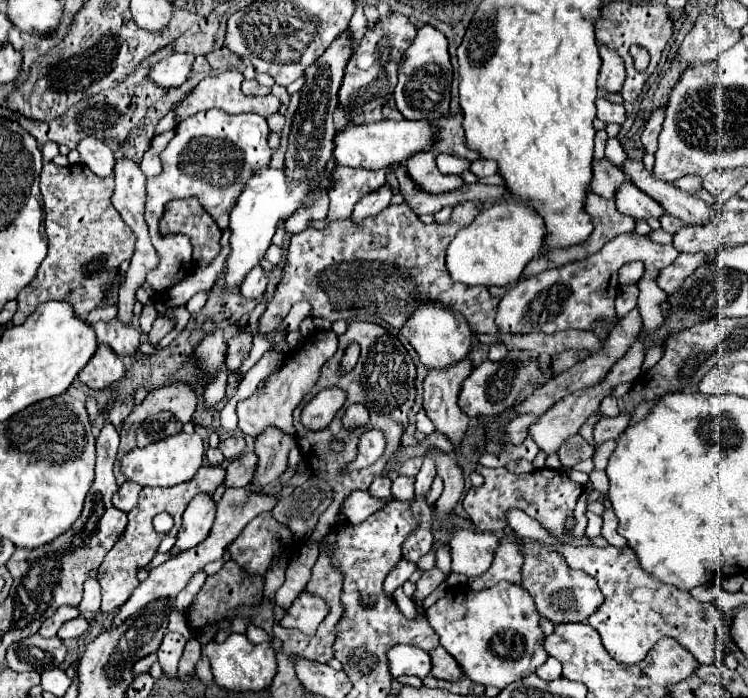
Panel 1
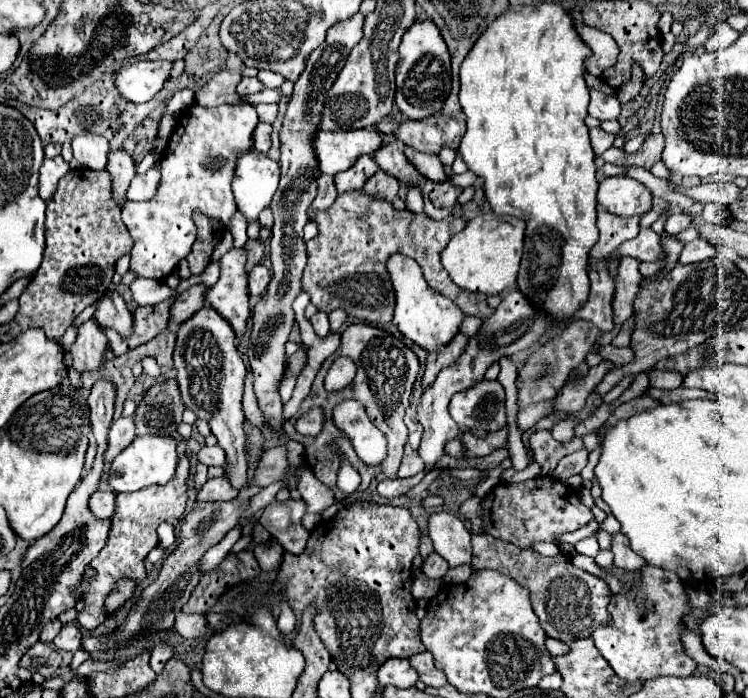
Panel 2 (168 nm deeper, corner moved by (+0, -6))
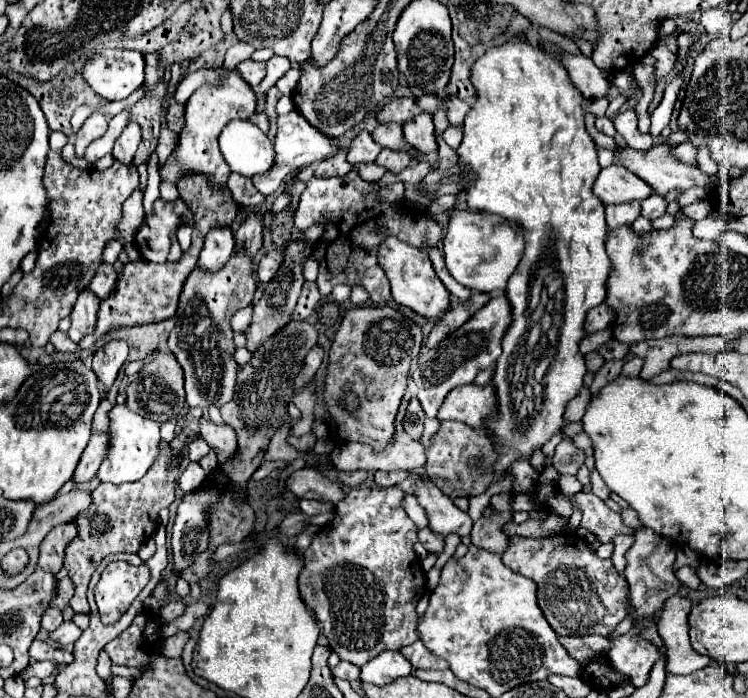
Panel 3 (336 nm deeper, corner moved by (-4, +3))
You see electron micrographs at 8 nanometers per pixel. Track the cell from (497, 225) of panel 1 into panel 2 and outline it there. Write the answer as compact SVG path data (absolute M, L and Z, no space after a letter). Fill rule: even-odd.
M479 215L471 219L463 231L453 235L447 247L441 251L441 263L449 273L451 281L461 289L477 291L483 295L501 295L503 291L513 289L517 283L517 271L523 253L525 223L521 219L515 219L515 223L511 223L505 219L497 219L495 215L489 215L487 219ZM487 219L497 221L497 227L485 229L483 225Z

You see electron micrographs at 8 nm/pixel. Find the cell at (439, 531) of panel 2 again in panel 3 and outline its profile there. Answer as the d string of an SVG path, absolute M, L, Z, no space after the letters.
M419 482L415 496L419 504L425 508L429 518L429 528L441 536L457 534L457 536L469 536L473 520L467 512L461 512L453 506L451 498L445 496L441 490L435 488L433 482Z

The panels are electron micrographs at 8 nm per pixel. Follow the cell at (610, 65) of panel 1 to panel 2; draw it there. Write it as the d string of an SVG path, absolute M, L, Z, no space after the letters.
M575 25L581 41L591 47L593 55L585 59L585 69L595 75L595 77L601 77L601 73L615 65L617 63L617 55L619 55L619 49L617 49L617 43L613 41L613 37L609 37L607 33L599 31L599 29L593 29L589 25Z

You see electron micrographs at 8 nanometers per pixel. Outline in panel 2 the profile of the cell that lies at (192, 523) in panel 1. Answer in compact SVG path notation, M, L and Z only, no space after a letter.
M223 473L221 477L217 479L209 479L203 489L199 491L197 495L197 501L229 501L229 499L235 499L239 493L239 490L233 489L229 485L229 477L227 473Z

